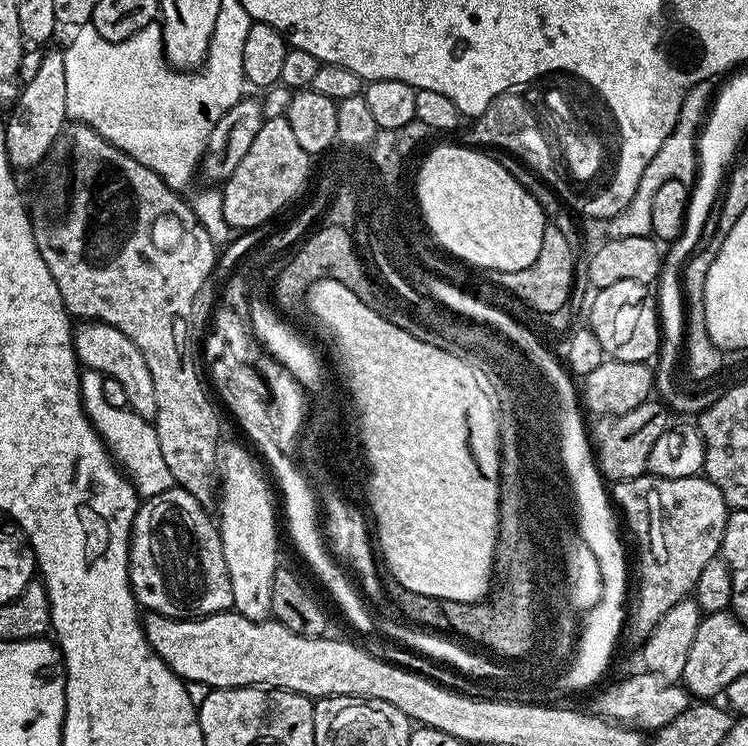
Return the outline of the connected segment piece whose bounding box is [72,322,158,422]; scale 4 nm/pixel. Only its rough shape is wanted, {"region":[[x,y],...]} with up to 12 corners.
{"region":[[84,322],[72,345],[85,369],[114,378],[128,407],[155,421],[142,350],[109,324]]}

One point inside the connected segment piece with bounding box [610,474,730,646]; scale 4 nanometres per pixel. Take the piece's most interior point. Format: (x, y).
(678, 523)

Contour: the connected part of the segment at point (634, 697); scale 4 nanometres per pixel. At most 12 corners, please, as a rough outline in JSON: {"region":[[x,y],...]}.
{"region":[[639,671],[605,683],[591,711],[655,730],[689,708],[687,688]]}

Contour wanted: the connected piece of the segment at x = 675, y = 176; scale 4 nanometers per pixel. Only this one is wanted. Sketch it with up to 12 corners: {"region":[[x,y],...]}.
{"region":[[712,80],[688,91],[670,138],[638,178],[626,210],[607,221],[609,237],[652,230],[654,194],[667,180],[697,176],[697,135]]}

